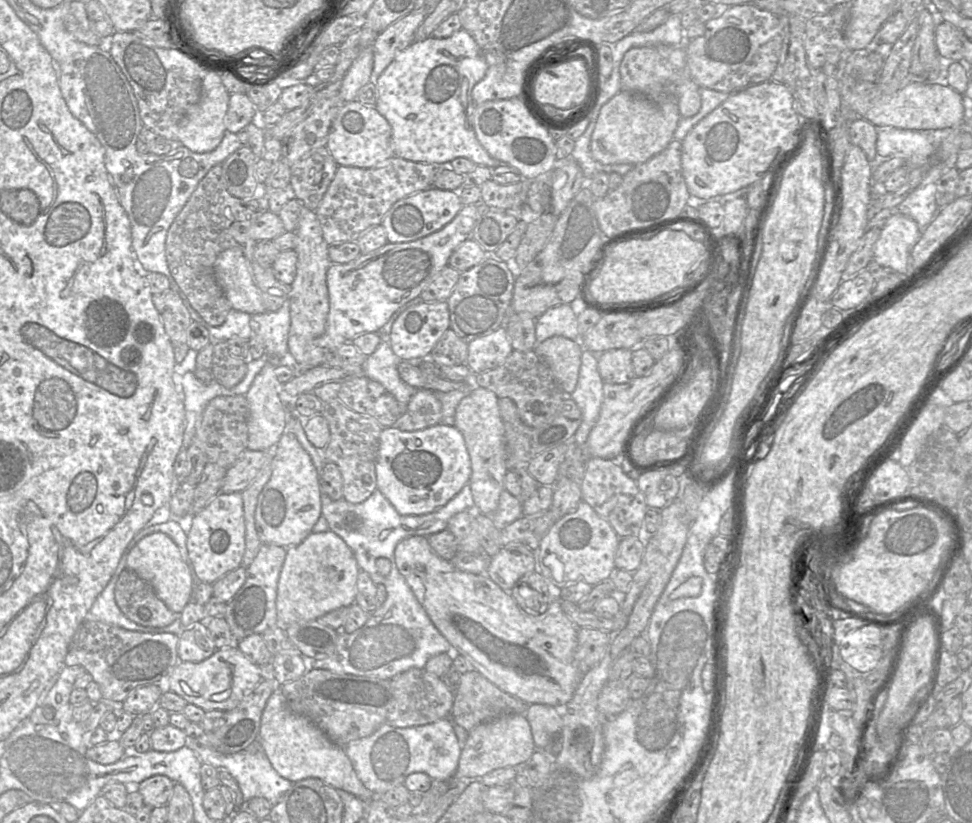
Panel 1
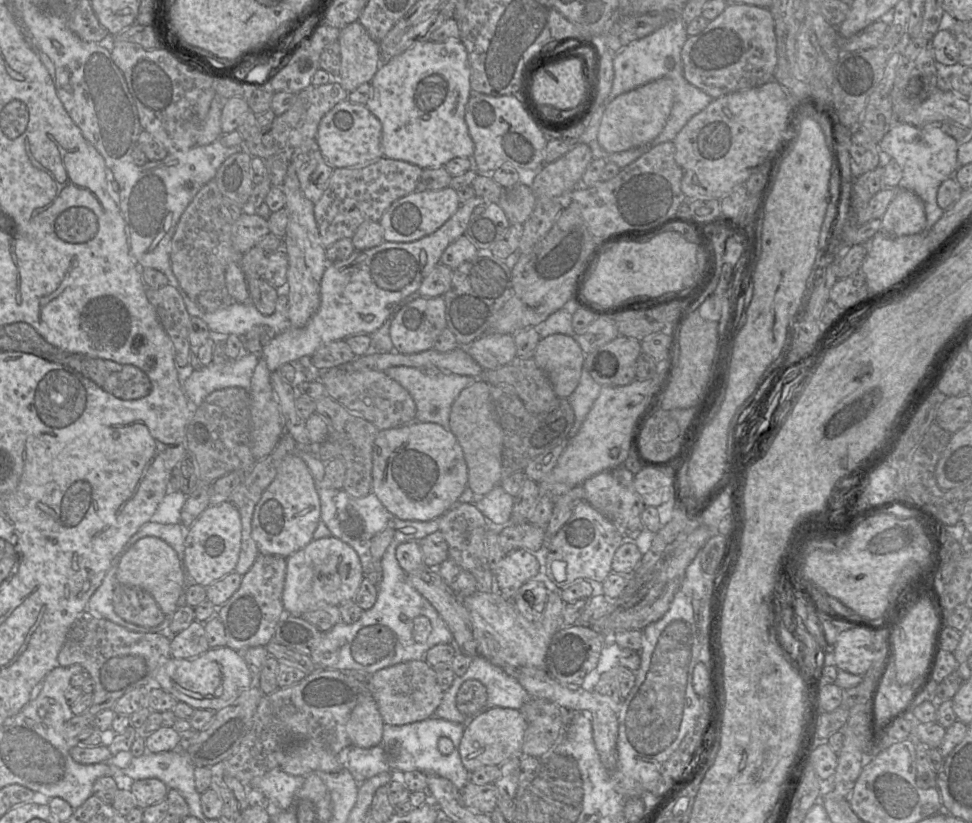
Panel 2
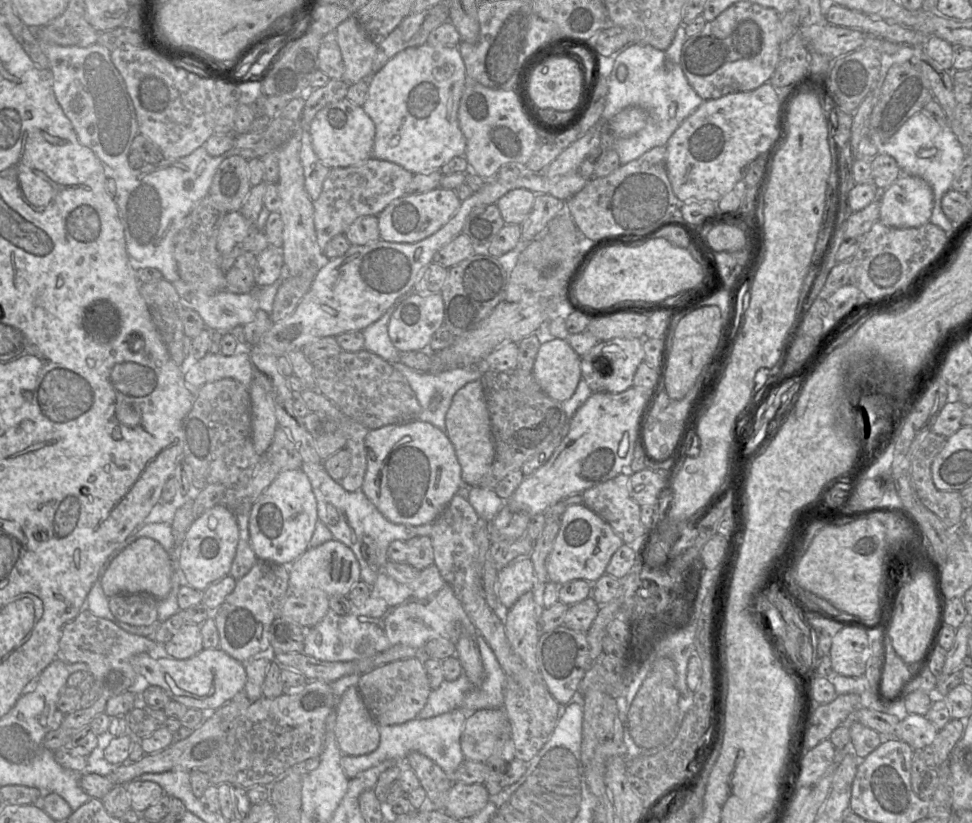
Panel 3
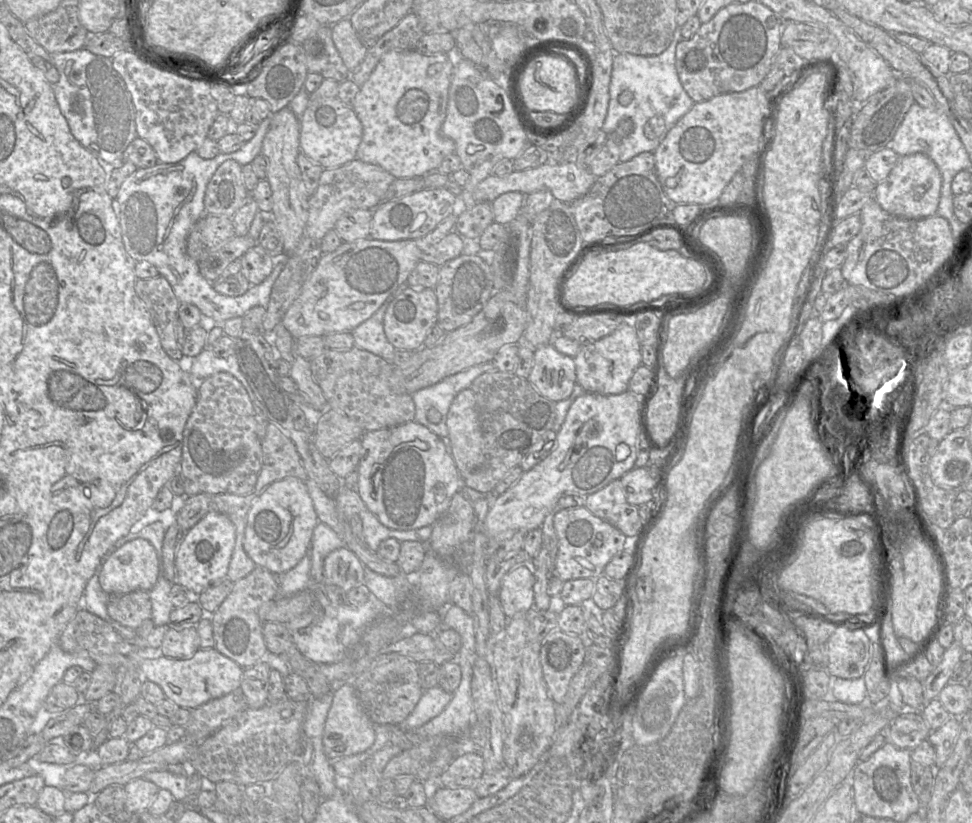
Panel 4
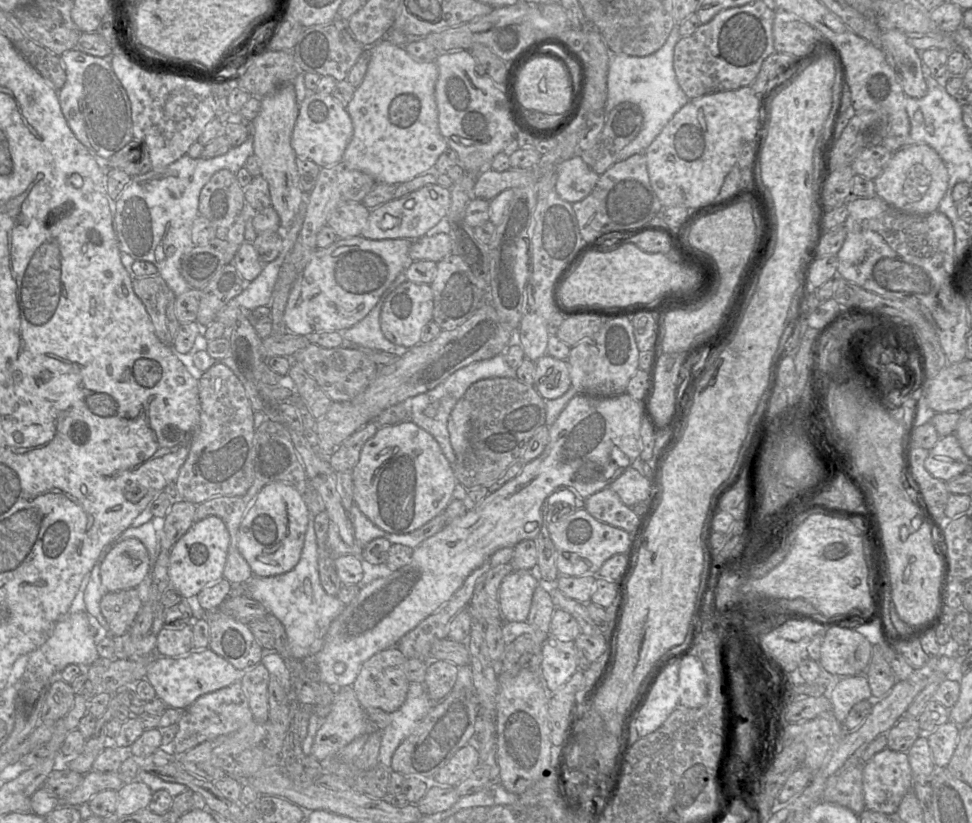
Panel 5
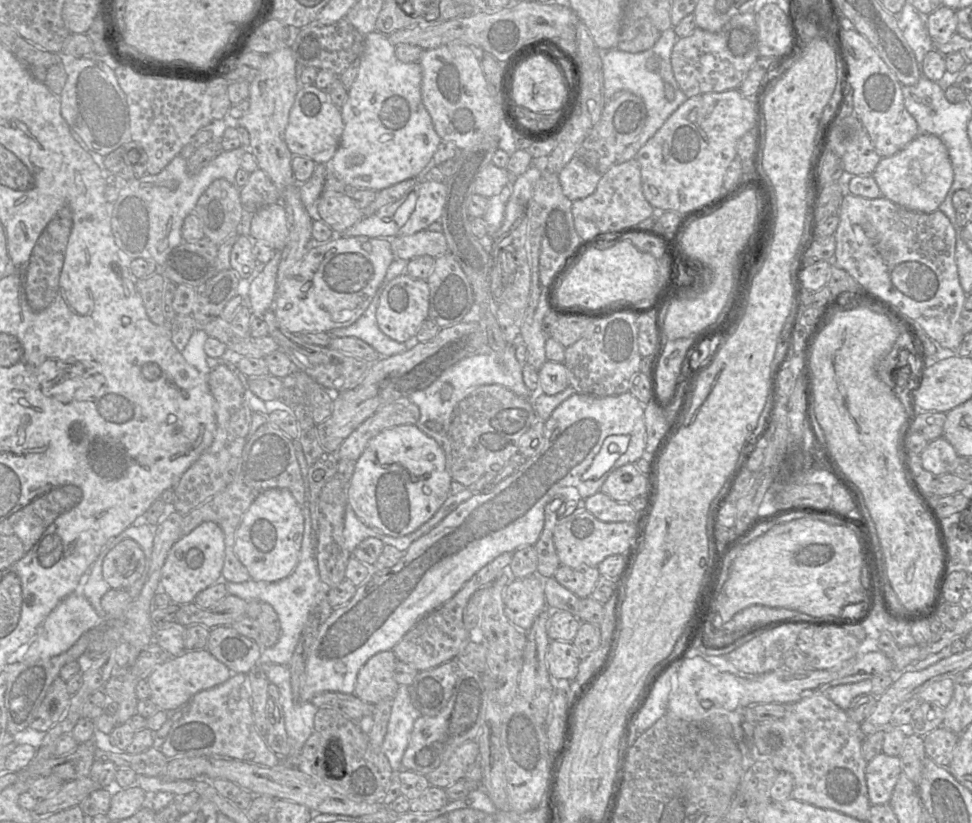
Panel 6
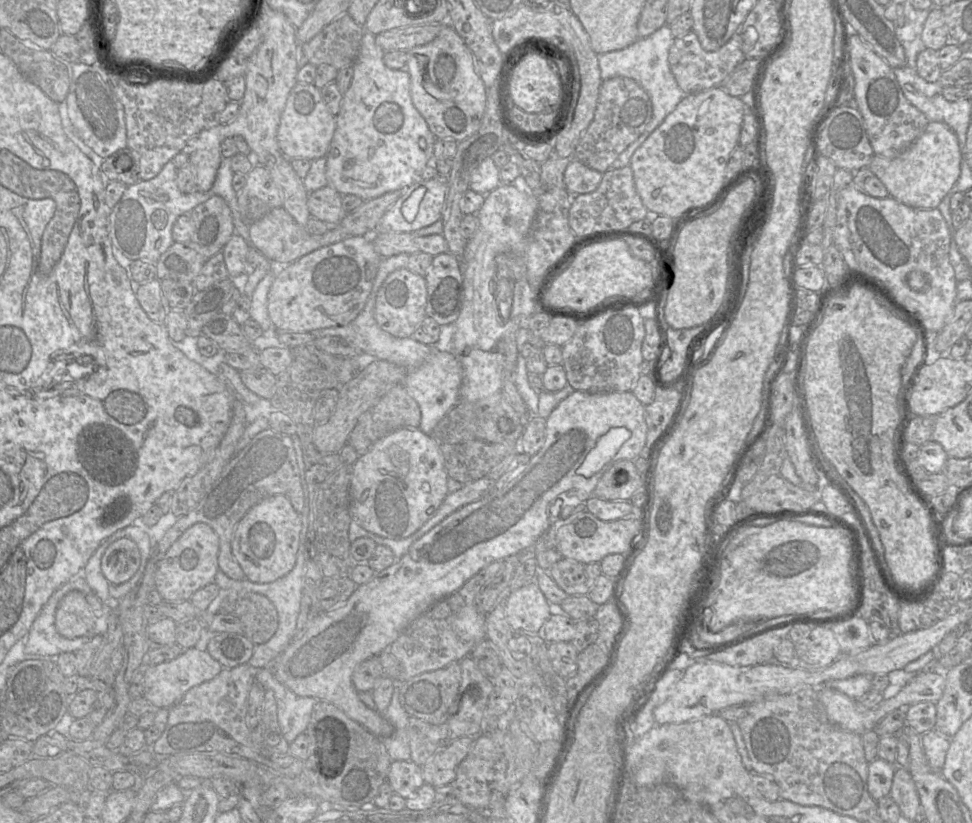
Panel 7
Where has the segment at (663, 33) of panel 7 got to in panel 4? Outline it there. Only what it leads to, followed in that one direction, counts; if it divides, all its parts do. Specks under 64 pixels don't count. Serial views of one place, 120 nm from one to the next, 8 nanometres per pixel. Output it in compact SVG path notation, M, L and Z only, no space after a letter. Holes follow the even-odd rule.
M677 26L670 45L659 55L642 56L630 53L614 53L608 111L601 129L606 134L610 134L622 118L630 118L634 122L634 130L621 142L620 162L629 161L643 152L654 153L667 133L693 107L694 101L684 90L675 66L676 46L681 40L681 27Z

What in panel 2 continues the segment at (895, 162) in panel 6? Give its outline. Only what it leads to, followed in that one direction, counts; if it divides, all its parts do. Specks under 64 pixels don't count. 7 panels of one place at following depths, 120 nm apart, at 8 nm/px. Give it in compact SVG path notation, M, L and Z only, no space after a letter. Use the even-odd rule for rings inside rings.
M899 189L881 218L881 231L887 236L907 236L926 232L924 203L915 193Z

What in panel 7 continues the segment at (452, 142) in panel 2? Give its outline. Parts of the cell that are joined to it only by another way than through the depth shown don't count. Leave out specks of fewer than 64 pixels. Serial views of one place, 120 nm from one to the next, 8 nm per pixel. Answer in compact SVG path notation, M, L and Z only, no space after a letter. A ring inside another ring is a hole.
M365 31L360 45L360 51L356 61L353 64L354 75L348 90L344 93L340 111L336 115L336 129L326 155L326 179L328 186L337 190L341 195L354 194L362 198L364 201L377 198L392 191L404 191L414 183L422 181L421 174L427 163L434 158L434 145L437 140L436 136L431 132L428 124L420 112L415 108L410 93L410 75L406 69L393 70L384 63L385 51L376 43L376 36Z

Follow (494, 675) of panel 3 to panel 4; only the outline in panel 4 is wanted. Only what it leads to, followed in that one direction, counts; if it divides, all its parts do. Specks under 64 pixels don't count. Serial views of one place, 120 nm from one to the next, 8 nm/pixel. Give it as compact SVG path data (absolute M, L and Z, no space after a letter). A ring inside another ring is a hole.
M440 686L423 690L422 696L402 725L406 731L414 731L438 716L450 703L452 694Z

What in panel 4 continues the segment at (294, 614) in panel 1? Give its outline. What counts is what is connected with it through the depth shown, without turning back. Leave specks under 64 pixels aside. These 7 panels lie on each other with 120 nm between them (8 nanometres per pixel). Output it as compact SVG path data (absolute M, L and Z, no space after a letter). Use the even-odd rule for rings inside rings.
M348 547L338 548L324 560L323 583L336 585L348 592L364 583L364 564Z

